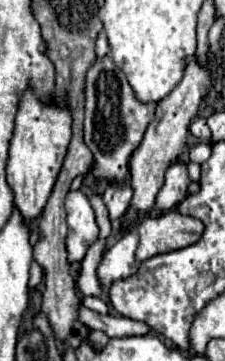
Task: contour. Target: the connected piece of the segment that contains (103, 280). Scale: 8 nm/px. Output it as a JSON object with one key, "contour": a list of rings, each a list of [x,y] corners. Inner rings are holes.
{"contour":[[[124,232],[122,238],[104,252],[96,268],[98,282],[102,284],[102,288],[110,290],[110,284],[114,284],[114,280],[124,280],[134,276],[134,272],[138,272],[138,262],[134,258],[136,246],[138,246],[138,234]]]}

